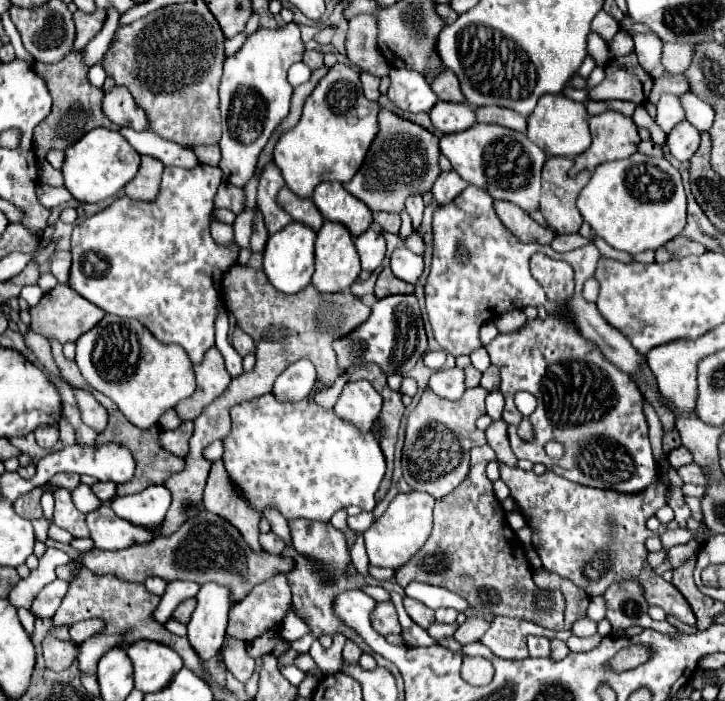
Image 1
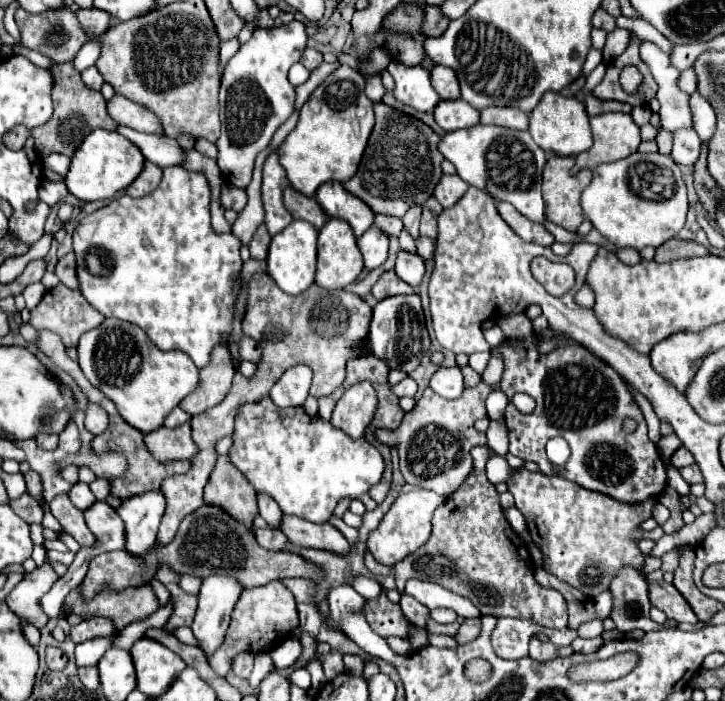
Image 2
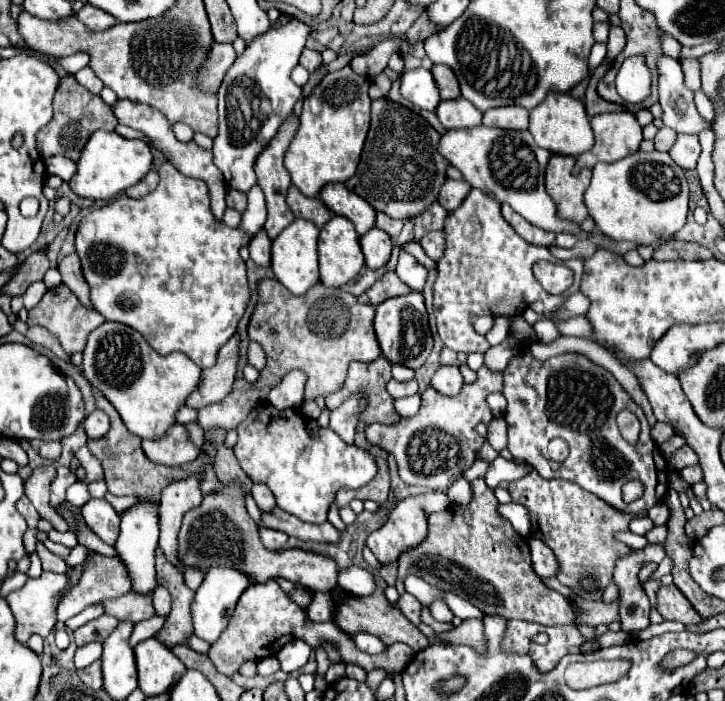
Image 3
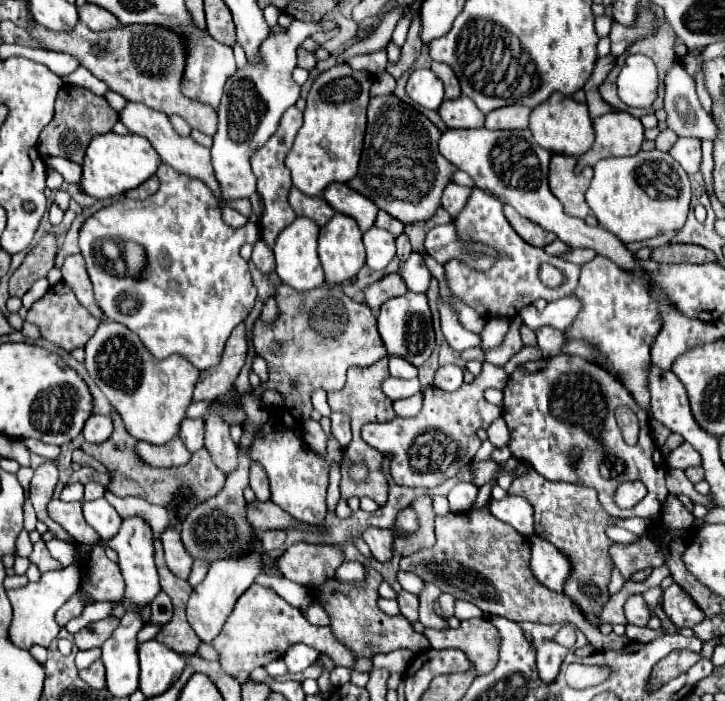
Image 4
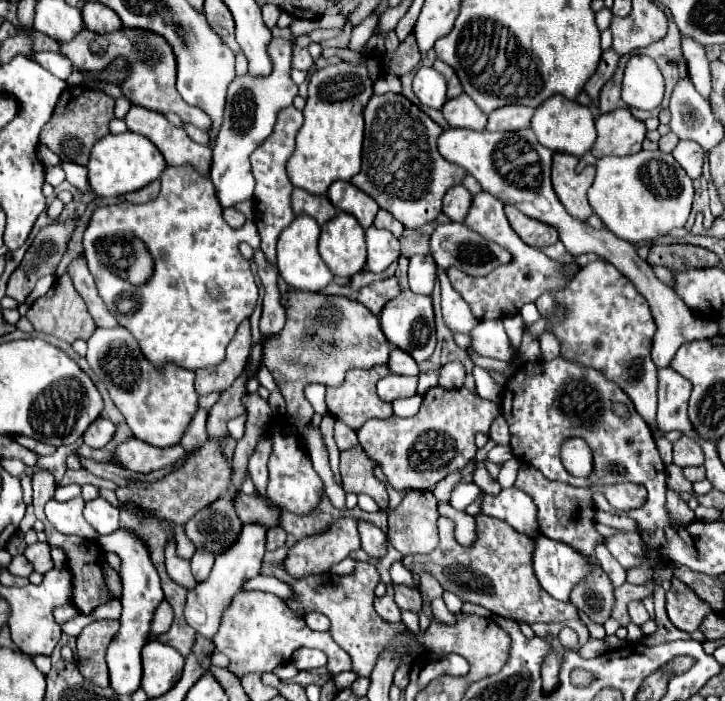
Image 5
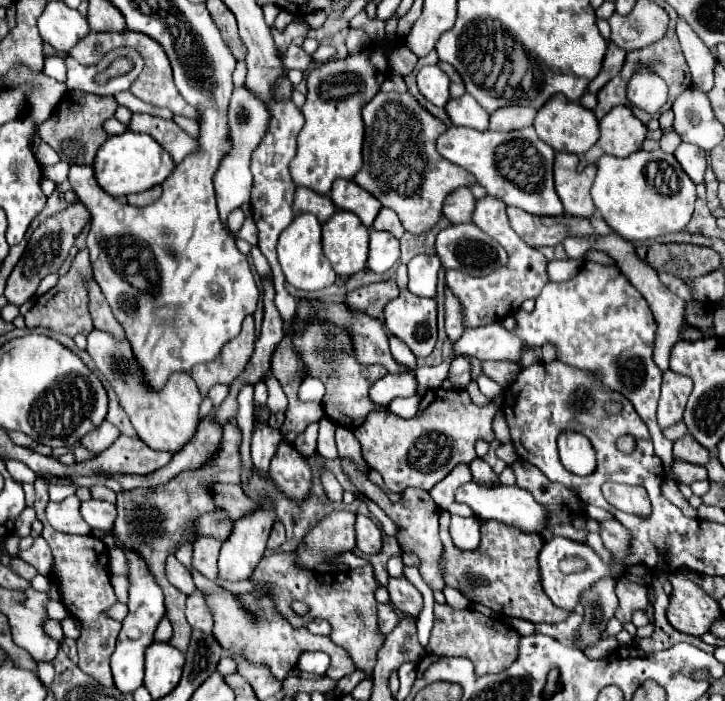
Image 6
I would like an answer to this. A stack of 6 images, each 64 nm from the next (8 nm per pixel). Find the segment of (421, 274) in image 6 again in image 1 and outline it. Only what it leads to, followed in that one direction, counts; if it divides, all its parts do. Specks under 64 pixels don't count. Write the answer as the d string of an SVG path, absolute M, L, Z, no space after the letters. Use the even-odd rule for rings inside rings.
M396 248L390 254L390 268L392 268L394 276L398 276L400 280L416 284L416 280L420 278L420 274L424 270L424 260L420 254L414 254L406 248Z

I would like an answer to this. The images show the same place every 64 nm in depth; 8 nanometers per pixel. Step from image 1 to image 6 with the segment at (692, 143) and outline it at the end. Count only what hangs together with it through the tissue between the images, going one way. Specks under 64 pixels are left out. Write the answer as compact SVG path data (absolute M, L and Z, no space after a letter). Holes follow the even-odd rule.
M680 144L674 152L676 160L682 164L684 172L692 178L692 182L702 182L704 180L704 170L706 170L706 152L700 150L698 146L692 144Z

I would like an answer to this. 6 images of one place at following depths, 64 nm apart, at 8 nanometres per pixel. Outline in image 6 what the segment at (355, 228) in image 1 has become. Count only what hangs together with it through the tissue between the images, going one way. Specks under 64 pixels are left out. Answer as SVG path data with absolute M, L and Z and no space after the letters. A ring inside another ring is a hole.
M336 180L330 190L330 198L336 204L336 208L354 212L366 228L372 226L374 218L378 216L382 204L366 190L362 190L352 180Z

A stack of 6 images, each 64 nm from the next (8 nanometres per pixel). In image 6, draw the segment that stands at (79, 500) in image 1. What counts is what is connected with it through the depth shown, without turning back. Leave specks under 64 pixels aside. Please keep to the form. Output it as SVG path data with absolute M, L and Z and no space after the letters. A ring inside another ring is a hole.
M52 484L50 486L50 500L52 502L60 502L68 496L74 496L78 490L78 486L58 486L58 484Z

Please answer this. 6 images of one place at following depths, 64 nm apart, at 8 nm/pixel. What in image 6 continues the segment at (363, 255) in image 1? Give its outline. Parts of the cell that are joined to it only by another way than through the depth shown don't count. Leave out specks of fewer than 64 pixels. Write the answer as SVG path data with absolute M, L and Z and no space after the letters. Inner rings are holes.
M370 230L370 254L368 268L372 272L386 272L400 258L400 242L390 232Z

